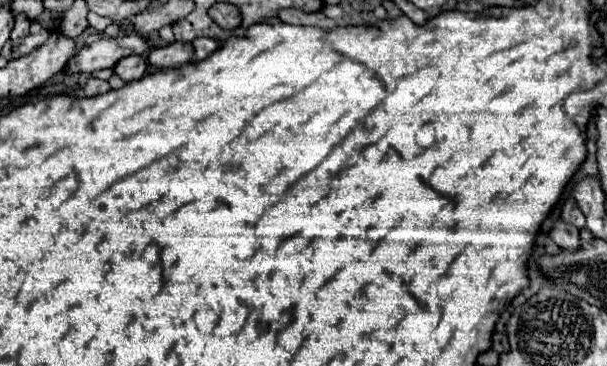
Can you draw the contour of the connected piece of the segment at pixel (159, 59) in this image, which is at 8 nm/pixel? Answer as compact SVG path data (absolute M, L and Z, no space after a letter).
M170 43L148 53L148 63L156 67L178 67L194 59L192 43Z

